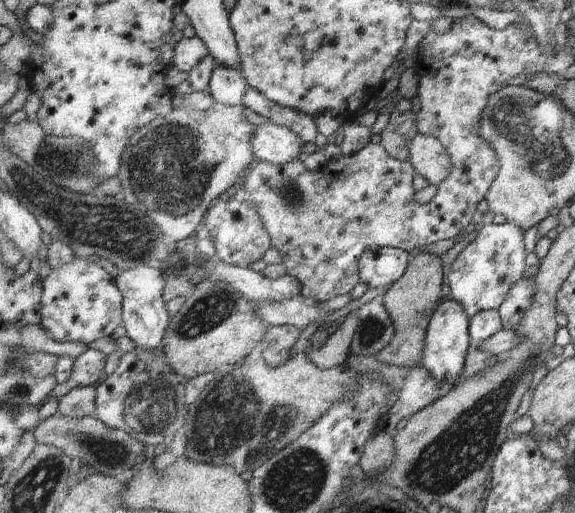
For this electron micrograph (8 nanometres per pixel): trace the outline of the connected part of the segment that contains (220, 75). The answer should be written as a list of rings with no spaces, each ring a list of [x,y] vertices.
[[[217,64],[211,79],[211,94],[217,103],[243,105],[248,88],[248,82],[240,71]]]

